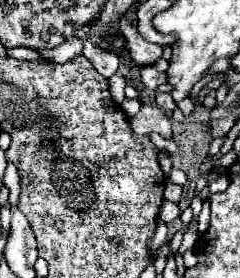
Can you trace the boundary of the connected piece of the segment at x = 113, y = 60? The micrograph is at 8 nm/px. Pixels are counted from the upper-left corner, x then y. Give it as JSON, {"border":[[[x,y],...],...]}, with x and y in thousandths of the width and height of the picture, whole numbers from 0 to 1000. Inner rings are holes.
{"border":[[[346,104],[321,108],[313,129],[346,144],[346,201],[396,237],[396,252],[404,252],[421,273],[463,281],[463,273],[488,259],[496,230],[504,230],[496,201],[488,201],[488,194],[463,194],[463,187],[446,187],[446,180],[413,180],[404,165],[388,165],[388,158],[371,151],[363,119]]]}

